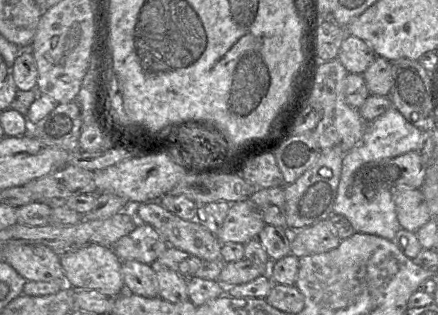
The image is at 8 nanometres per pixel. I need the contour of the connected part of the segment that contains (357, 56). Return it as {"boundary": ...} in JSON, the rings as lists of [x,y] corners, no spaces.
{"boundary":[[[347,35],[341,44],[337,59],[348,73],[362,75],[376,57],[374,50],[366,41]]]}

